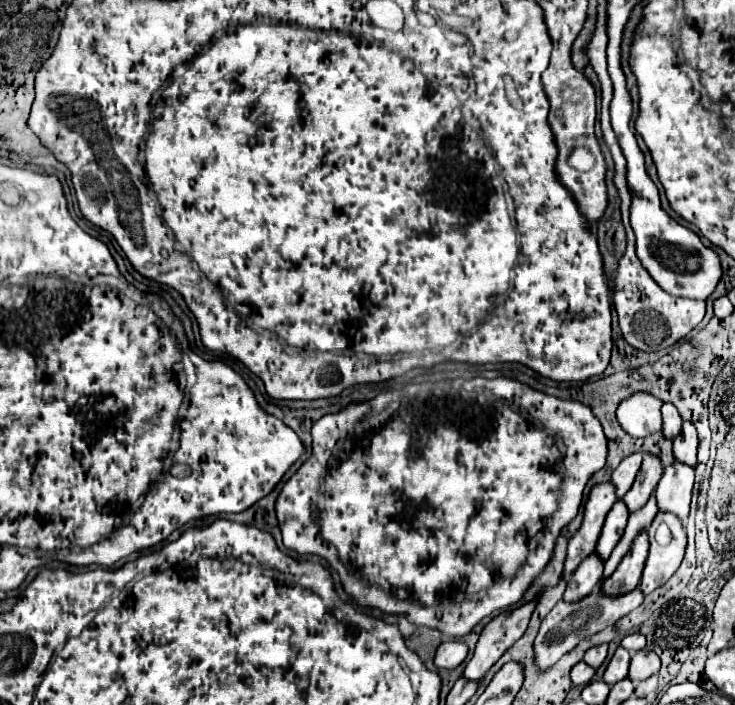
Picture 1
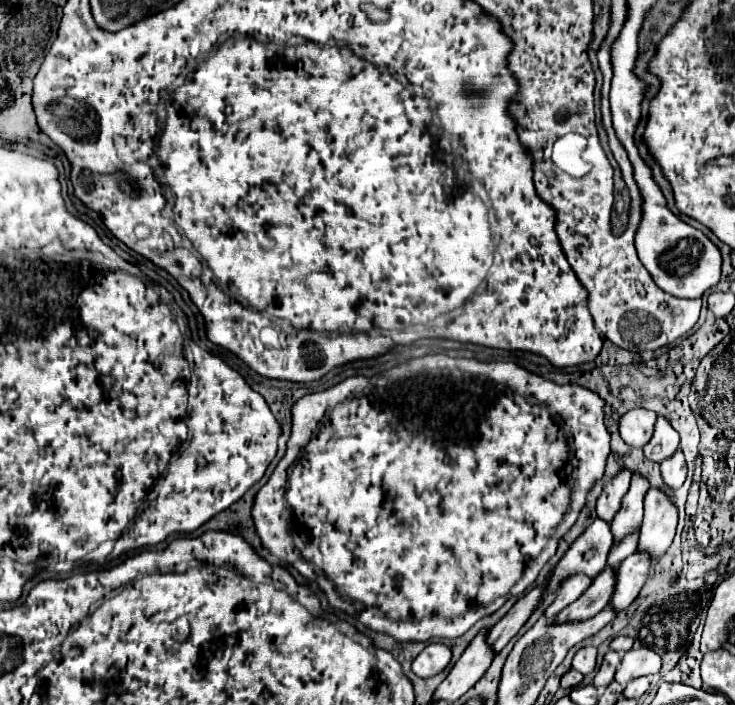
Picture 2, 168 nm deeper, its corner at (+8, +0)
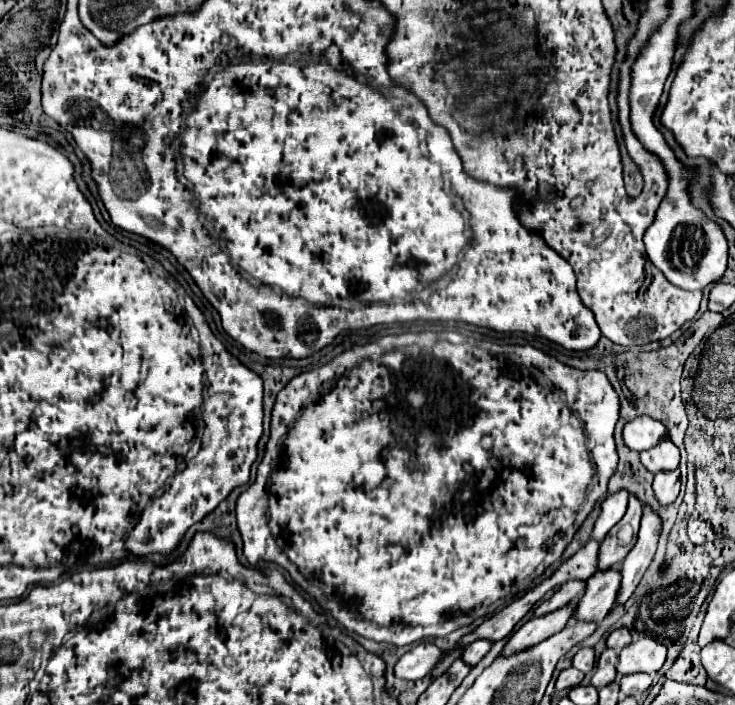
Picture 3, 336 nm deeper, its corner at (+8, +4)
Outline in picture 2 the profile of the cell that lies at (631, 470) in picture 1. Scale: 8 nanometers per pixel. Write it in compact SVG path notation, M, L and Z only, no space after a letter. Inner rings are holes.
M620 471L608 485L604 485L604 491L598 497L598 505L596 505L596 513L598 519L604 519L606 523L612 523L614 515L620 509L622 497L626 495L628 487L630 487L630 473L628 471Z

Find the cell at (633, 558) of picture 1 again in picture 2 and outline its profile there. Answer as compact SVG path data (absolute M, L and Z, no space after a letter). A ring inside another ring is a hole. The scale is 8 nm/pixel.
M606 567L588 587L588 591L576 599L576 603L570 603L560 611L560 615L554 617L554 625L560 623L574 623L574 621L586 621L588 617L594 617L598 611L608 607L610 597L614 591L614 569Z

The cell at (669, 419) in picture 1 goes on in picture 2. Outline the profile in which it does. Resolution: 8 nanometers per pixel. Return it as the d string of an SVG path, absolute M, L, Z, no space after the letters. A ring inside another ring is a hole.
M658 417L656 429L654 429L654 437L644 447L644 457L654 461L654 463L662 463L664 459L672 457L678 451L678 439L680 437L672 429L672 425L664 417Z

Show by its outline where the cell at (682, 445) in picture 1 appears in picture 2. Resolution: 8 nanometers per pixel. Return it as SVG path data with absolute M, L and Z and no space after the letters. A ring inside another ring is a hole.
M678 451L670 459L662 461L660 463L660 473L662 473L664 483L670 489L678 489L686 481L686 461L684 461L684 455Z

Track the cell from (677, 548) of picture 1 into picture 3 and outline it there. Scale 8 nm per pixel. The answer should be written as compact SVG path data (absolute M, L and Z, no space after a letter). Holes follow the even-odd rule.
M610 567L608 571L596 571L586 583L586 593L580 599L580 607L576 607L574 619L600 623L616 607L622 575Z

